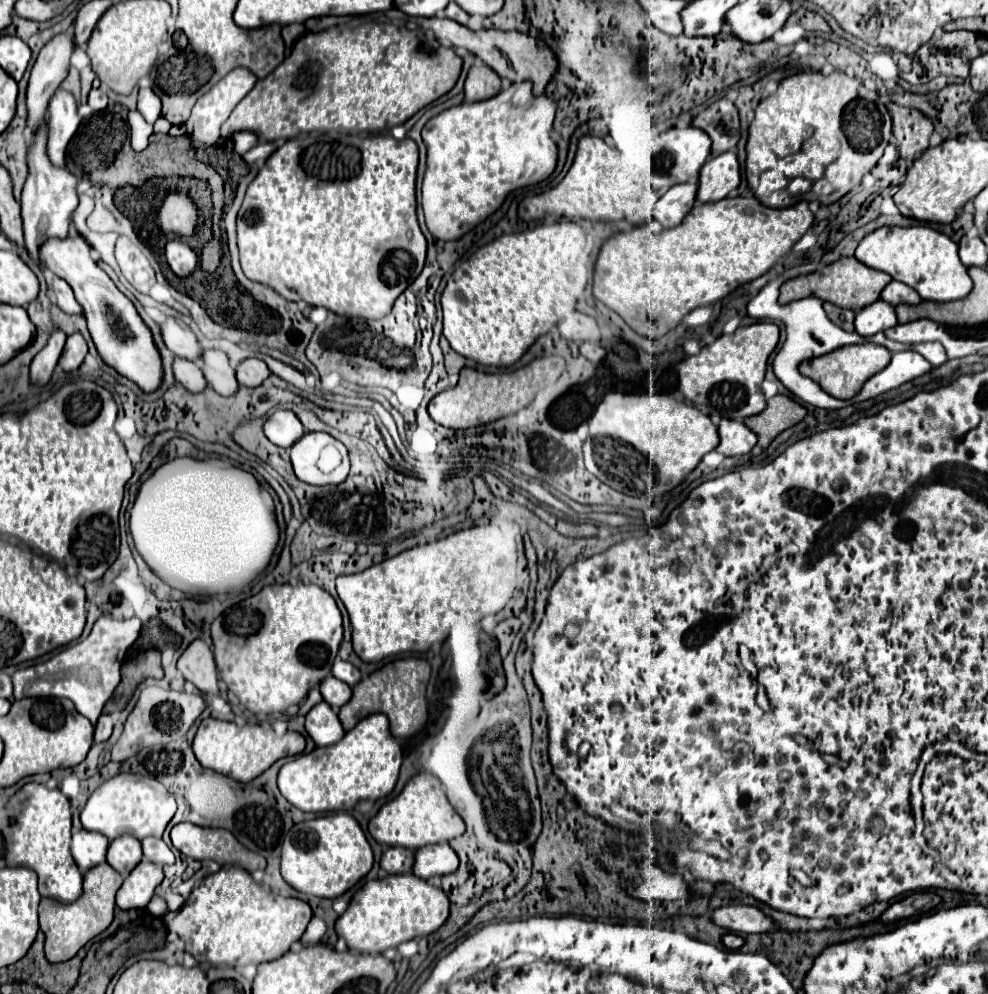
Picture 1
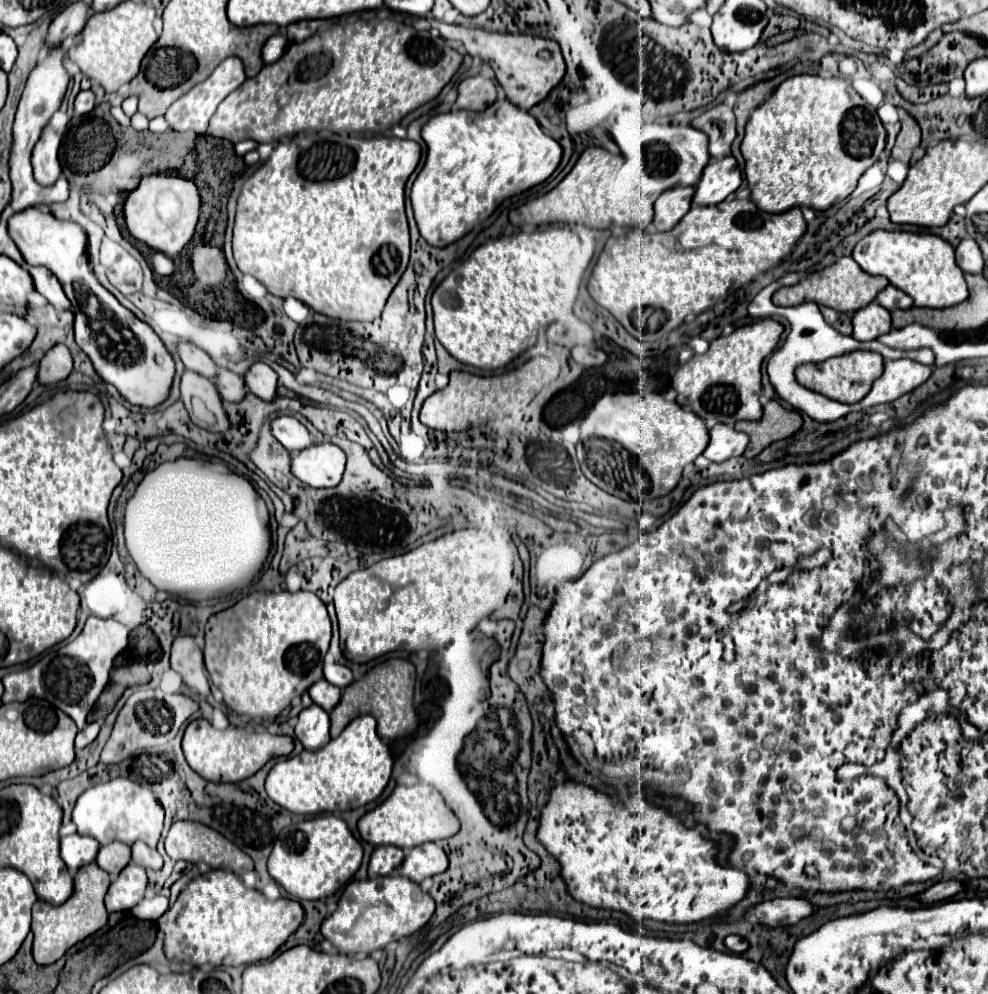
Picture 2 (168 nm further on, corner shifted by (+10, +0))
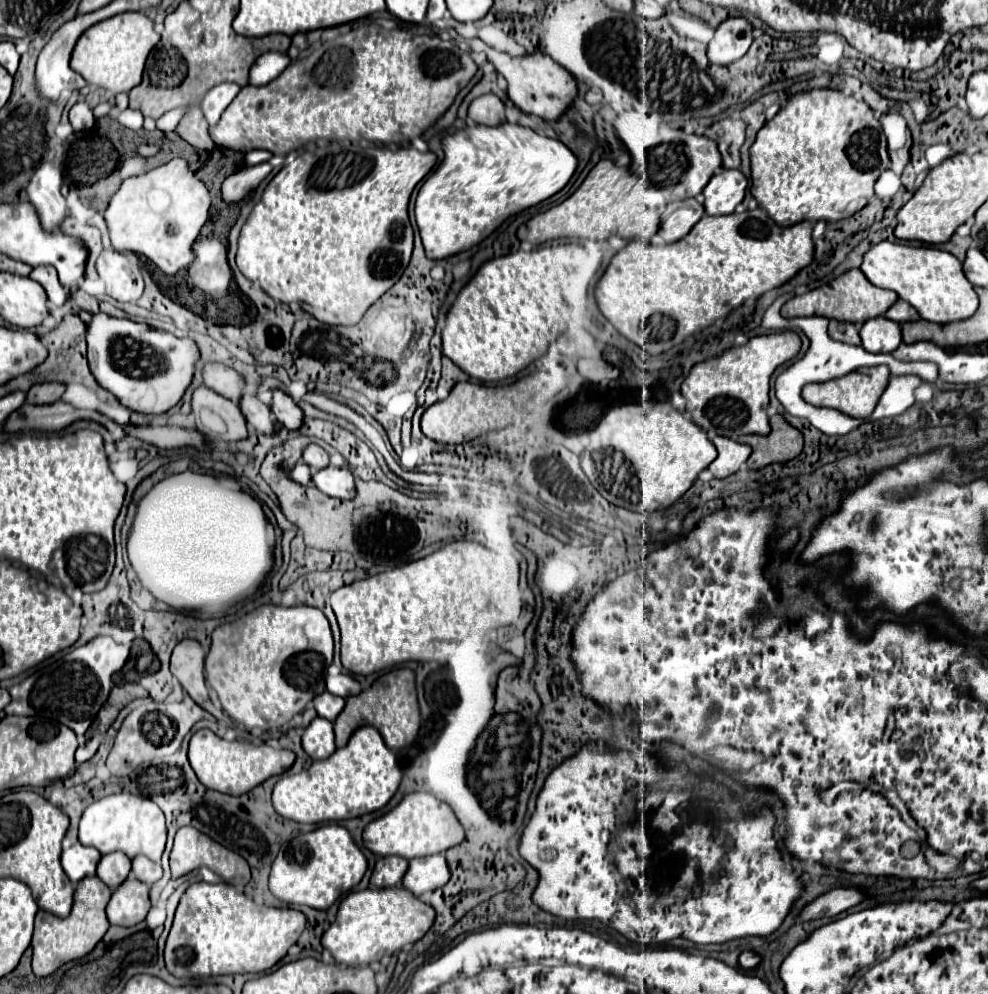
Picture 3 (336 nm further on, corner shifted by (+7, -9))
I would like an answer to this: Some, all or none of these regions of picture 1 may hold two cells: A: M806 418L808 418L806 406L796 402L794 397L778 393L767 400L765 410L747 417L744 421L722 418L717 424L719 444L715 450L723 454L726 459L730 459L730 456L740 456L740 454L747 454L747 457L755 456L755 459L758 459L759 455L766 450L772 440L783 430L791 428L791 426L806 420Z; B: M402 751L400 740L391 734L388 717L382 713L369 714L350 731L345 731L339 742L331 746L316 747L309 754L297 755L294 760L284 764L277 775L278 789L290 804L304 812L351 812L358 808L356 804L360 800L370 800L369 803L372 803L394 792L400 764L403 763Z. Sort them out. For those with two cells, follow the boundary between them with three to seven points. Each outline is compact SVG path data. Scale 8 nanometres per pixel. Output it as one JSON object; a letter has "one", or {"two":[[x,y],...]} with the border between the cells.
{"A":{"two":[[743,421],[756,437],[756,441],[751,447],[750,455]]},"B":"one"}

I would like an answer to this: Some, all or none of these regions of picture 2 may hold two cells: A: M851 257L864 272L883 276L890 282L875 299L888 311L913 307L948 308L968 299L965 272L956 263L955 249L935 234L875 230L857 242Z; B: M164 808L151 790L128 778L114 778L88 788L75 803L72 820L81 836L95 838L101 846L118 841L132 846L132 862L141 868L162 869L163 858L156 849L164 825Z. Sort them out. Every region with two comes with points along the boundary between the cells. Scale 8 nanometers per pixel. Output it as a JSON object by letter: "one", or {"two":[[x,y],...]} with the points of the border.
{"A":{"two":[[890,285],[895,285],[901,289],[912,300],[913,306]]},"B":{"two":[[131,845],[136,840],[141,840],[155,849]]}}

